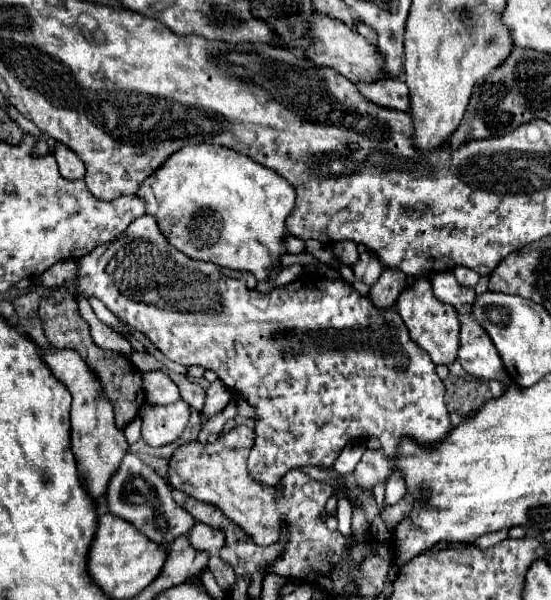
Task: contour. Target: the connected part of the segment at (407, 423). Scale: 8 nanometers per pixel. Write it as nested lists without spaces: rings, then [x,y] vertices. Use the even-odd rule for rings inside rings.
[[[142,215],[138,219],[134,219],[128,229],[122,233],[122,237],[100,245],[98,249],[94,249],[92,253],[88,253],[86,257],[80,257],[78,261],[78,273],[76,273],[76,285],[74,287],[52,287],[48,289],[48,299],[52,299],[54,303],[64,301],[64,297],[72,295],[76,297],[78,293],[84,299],[96,297],[100,299],[120,321],[124,321],[126,325],[130,325],[132,329],[144,333],[168,359],[172,359],[174,363],[180,363],[184,367],[190,365],[202,365],[204,369],[212,369],[218,379],[232,391],[236,391],[238,395],[242,395],[250,407],[254,407],[256,417],[254,417],[254,433],[256,433],[256,441],[252,447],[252,453],[248,457],[248,475],[254,481],[260,481],[264,485],[276,485],[278,479],[282,479],[284,473],[288,473],[290,469],[302,469],[302,467],[332,467],[332,463],[336,461],[338,453],[342,451],[342,447],[354,439],[368,439],[368,437],[378,437],[382,441],[382,449],[388,457],[396,455],[396,445],[400,441],[400,437],[410,435],[412,439],[416,439],[418,443],[436,443],[438,439],[442,441],[446,437],[446,433],[452,429],[450,419],[448,419],[448,409],[444,405],[444,387],[442,381],[436,375],[434,363],[430,361],[428,353],[422,351],[408,335],[408,329],[402,321],[402,317],[398,315],[398,311],[394,307],[390,309],[378,309],[370,297],[360,295],[348,281],[344,279],[326,279],[326,277],[318,277],[316,285],[308,283],[306,279],[296,279],[288,285],[282,287],[274,287],[270,289],[270,293],[262,293],[258,289],[248,289],[246,281],[240,279],[232,279],[226,277],[222,273],[218,273],[216,265],[204,263],[204,261],[194,261],[190,257],[186,257],[182,251],[174,249],[160,233],[154,217],[150,215]]]

